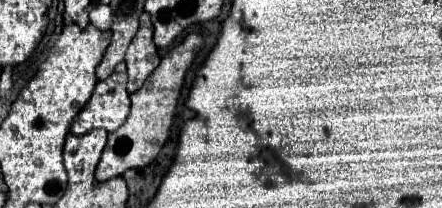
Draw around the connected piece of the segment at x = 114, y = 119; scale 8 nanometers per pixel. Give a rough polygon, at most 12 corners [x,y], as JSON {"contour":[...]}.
{"contour":[[126,64],[96,84],[72,122],[82,136],[114,132],[130,114]]}

